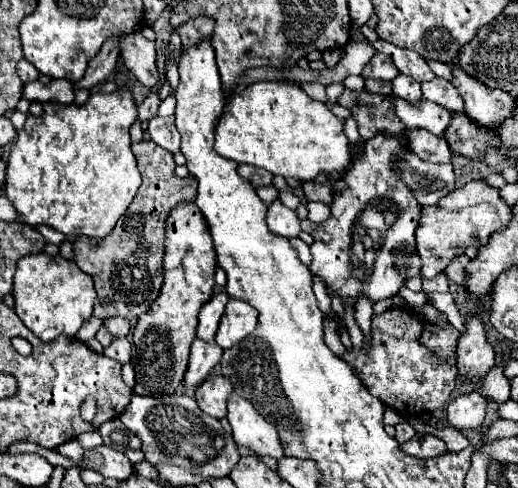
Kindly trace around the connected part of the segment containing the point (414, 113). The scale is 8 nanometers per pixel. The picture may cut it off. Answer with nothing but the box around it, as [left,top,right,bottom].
[389,96,453,136]

